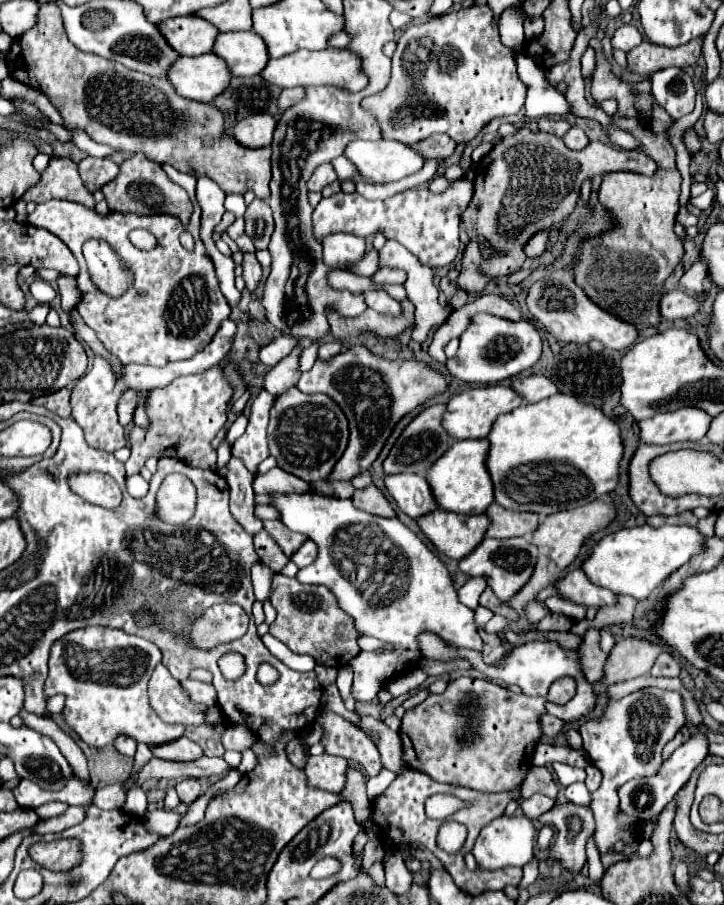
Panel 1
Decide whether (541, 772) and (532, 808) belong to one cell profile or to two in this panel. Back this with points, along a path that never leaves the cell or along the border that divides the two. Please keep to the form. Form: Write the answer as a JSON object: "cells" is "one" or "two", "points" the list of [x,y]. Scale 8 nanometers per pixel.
{"cells":"two","points":[[519,808],[526,799],[529,799],[530,797],[532,797],[532,795],[535,795],[536,793],[541,793],[542,795],[552,798],[556,801]]}

